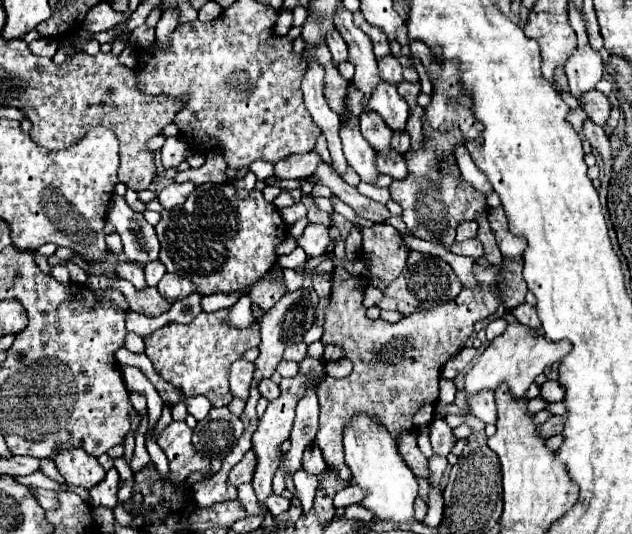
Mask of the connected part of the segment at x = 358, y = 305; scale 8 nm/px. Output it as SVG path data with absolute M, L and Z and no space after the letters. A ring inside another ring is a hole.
M522 259L520 263L504 263L504 285L500 285L500 293L494 295L490 293L490 285L498 283L498 271L500 269L496 267L482 269L476 265L480 291L462 289L462 293L452 299L452 303L416 311L402 317L398 323L386 323L382 319L372 321L366 317L362 289L354 277L344 283L332 283L322 343L340 345L344 349L344 357L352 361L354 369L344 379L326 375L314 389L320 401L320 429L314 443L320 447L326 465L338 473L338 479L352 479L350 467L344 461L342 437L354 415L364 413L374 417L388 429L396 443L400 441L400 435L426 427L434 421L440 369L450 357L464 349L468 337L474 333L474 323L492 315L500 305L514 309L524 303L528 289L522 279Z

